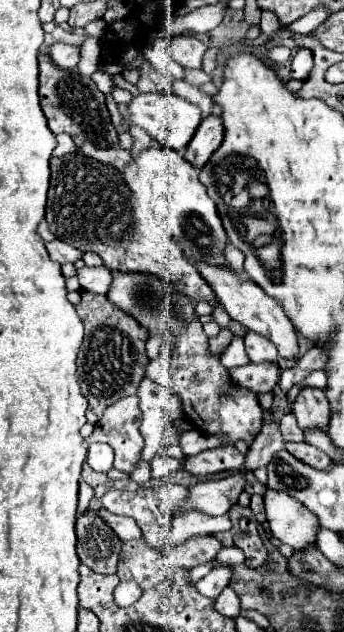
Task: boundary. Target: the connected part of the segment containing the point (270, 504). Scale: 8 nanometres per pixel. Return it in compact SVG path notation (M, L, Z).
M268 489L268 493L264 495L264 503L270 531L280 543L288 543L294 551L302 551L316 543L320 529L318 517L302 503L286 493L272 489Z

